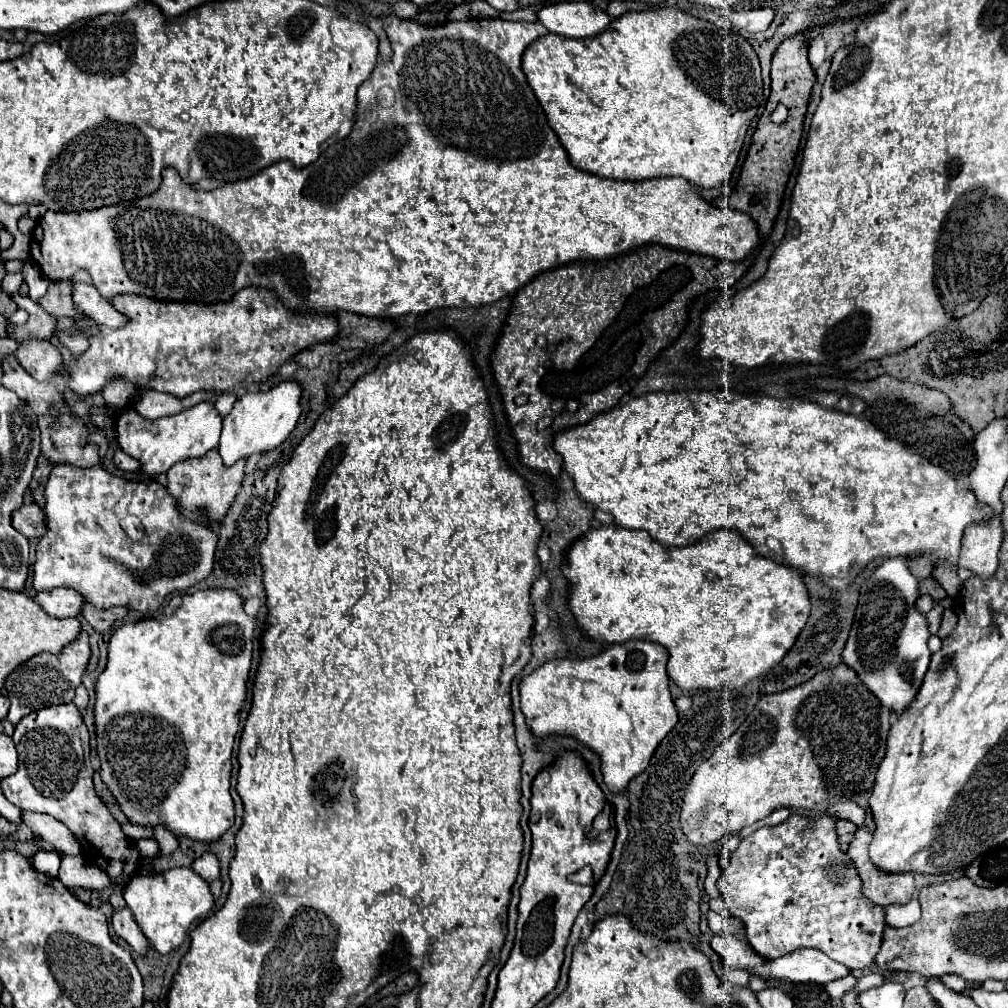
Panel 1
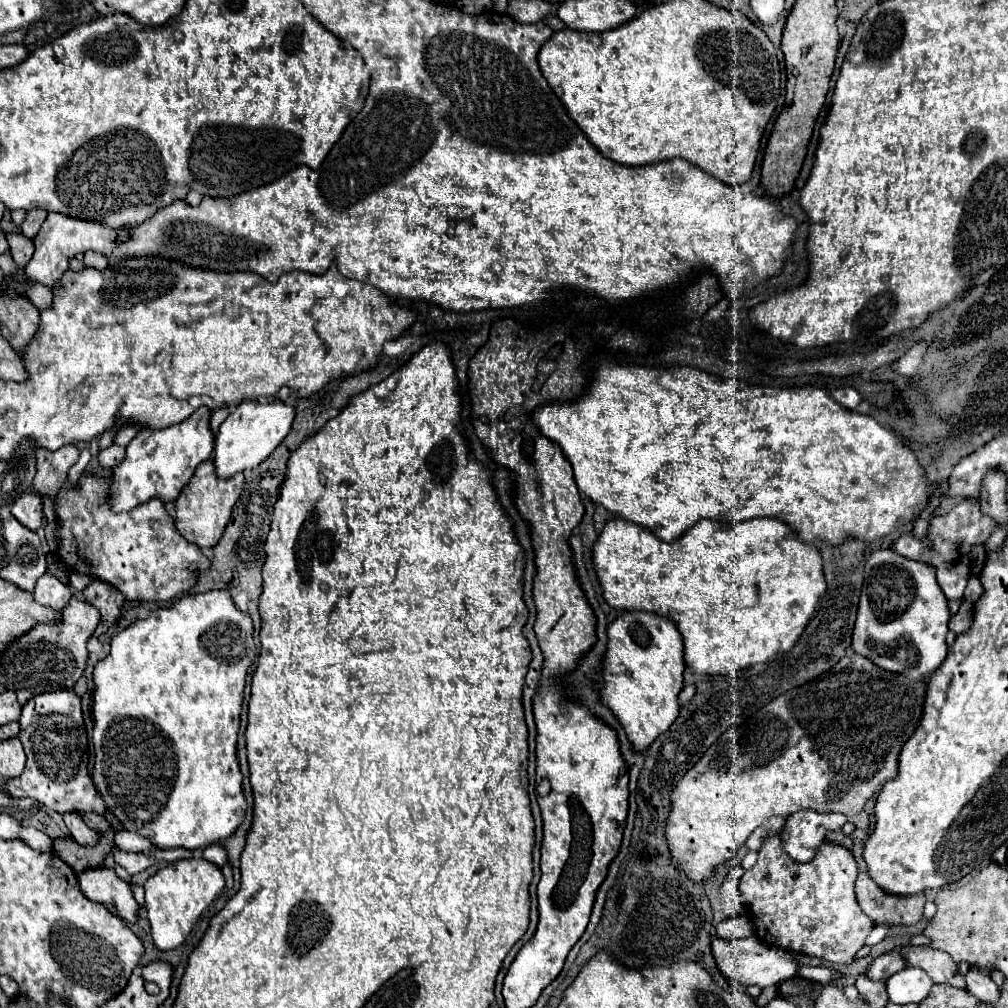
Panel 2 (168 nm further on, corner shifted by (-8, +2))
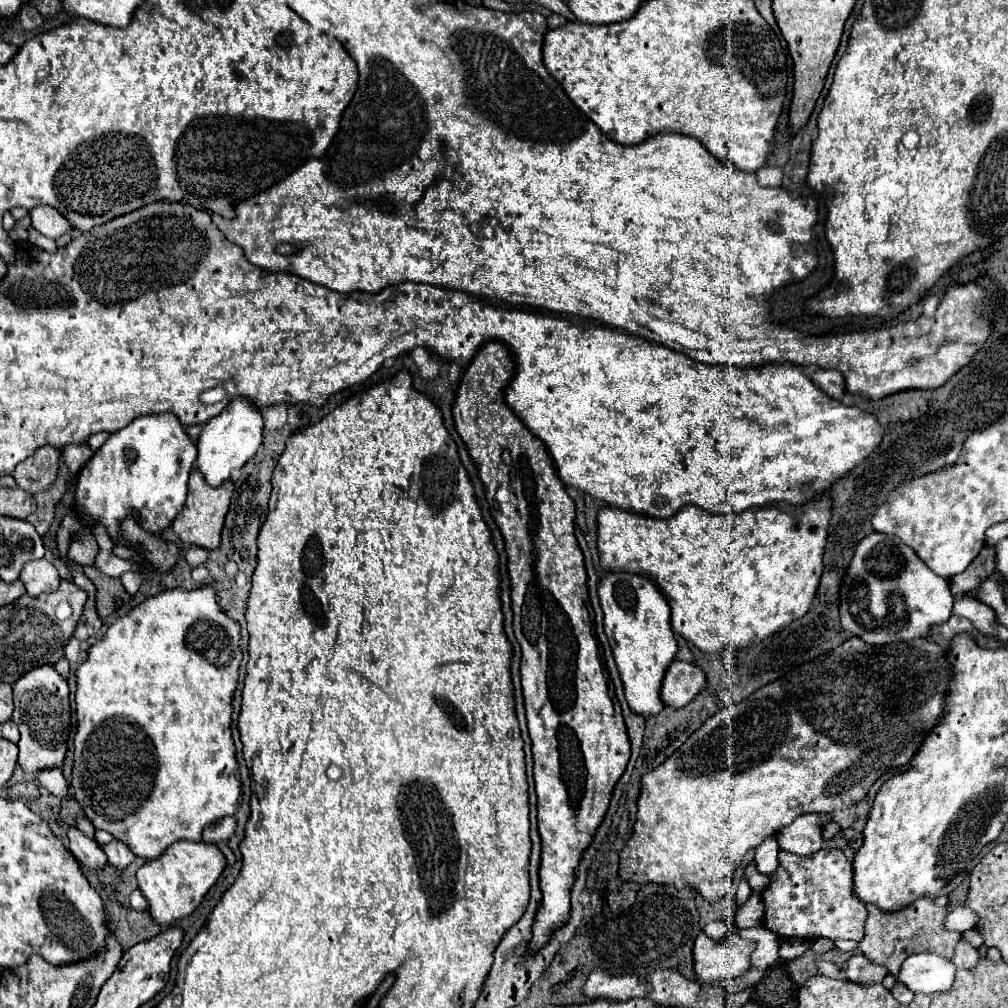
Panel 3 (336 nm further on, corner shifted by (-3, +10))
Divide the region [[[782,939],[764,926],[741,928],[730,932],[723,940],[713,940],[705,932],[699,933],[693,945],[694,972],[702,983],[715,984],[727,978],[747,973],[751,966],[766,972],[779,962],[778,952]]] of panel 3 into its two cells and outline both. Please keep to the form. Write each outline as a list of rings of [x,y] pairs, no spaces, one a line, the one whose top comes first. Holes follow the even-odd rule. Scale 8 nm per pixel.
[[[750,926],[749,928],[737,929],[737,931],[741,938],[750,939],[757,944],[753,954],[749,957],[752,967],[766,972],[779,962],[778,952],[782,939],[775,932],[767,930],[764,926]]]
[[[737,930],[723,940],[713,940],[705,932],[699,933],[693,945],[694,972],[702,983],[715,984],[727,978],[736,978],[751,968],[751,954],[755,941],[743,939]]]

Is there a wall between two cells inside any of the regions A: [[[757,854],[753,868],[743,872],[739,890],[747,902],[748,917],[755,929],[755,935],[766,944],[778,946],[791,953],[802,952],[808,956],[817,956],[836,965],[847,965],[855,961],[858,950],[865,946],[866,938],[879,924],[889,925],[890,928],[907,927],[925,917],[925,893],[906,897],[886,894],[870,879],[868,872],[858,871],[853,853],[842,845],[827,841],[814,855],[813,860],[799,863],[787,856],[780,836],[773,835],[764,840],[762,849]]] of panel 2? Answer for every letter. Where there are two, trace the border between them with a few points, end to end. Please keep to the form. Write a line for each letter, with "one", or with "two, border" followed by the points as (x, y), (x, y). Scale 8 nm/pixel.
A: two, border (859, 872), (854, 883), (857, 903), (873, 921), (875, 926)

